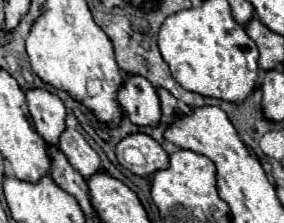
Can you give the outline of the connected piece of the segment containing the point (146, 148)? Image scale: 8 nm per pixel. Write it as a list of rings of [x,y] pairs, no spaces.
[[[136,132],[136,134],[126,136],[126,138],[116,146],[116,156],[118,156],[118,162],[120,162],[122,166],[128,168],[128,162],[124,162],[124,158],[122,158],[122,152],[124,152],[124,148],[128,148],[128,146],[138,148],[138,150],[144,154],[144,158],[146,158],[146,166],[142,166],[142,168],[130,166],[130,170],[132,170],[134,174],[138,174],[138,176],[152,176],[154,172],[164,170],[164,168],[168,166],[168,154],[166,154],[166,150],[164,150],[154,138],[150,138],[148,134],[142,134],[142,132]]]

